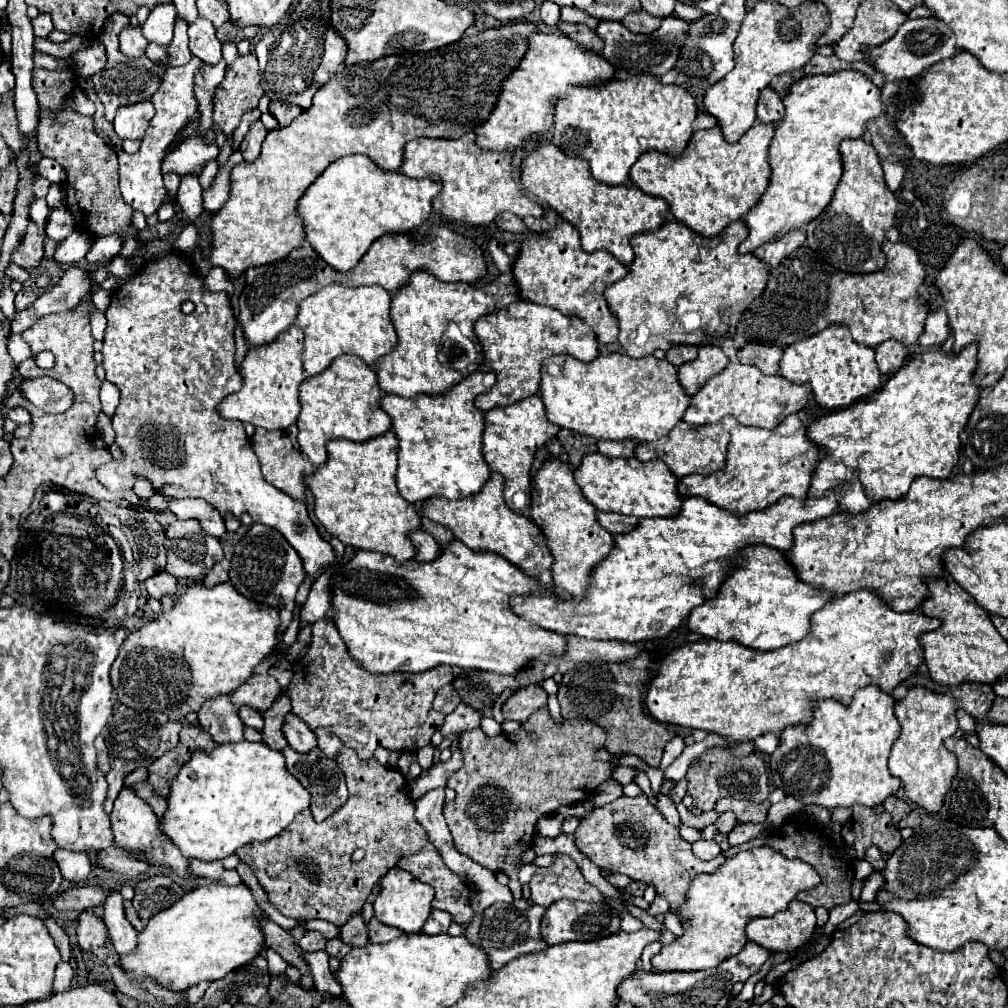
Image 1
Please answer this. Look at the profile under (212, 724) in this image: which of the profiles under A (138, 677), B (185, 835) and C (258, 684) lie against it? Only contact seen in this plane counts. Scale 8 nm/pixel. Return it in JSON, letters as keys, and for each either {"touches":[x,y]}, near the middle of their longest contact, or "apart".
{"A":{"touches":[210,698]},"B":{"touches":[229,742]},"C":{"touches":[231,703]}}

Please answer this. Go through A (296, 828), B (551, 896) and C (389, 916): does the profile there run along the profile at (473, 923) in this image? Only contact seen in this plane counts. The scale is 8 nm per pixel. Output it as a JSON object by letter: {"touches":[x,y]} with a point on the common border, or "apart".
{"A":{"touches":[412,854]},"B":"apart","C":{"touches":[420,881]}}

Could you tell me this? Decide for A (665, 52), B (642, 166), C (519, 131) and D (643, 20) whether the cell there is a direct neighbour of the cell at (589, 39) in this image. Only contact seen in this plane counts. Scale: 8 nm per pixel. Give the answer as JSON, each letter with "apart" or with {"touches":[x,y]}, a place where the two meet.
{"A":{"touches":[600,39]},"B":"apart","C":{"touches":[578,42]},"D":"apart"}

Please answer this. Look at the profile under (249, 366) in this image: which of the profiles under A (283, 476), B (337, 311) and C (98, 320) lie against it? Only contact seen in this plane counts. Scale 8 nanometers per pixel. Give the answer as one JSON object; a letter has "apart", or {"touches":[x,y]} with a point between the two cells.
{"A":{"touches":[271,429]},"B":{"touches":[302,348]},"C":"apart"}

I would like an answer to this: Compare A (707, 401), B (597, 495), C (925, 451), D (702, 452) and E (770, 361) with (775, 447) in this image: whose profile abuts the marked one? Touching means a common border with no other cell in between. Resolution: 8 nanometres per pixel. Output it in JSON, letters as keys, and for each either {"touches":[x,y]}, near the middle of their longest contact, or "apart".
{"A":{"touches":[765,427]},"B":{"touches":[677,491]},"C":{"touches":[816,462]},"D":{"touches":[713,471]},"E":"apart"}

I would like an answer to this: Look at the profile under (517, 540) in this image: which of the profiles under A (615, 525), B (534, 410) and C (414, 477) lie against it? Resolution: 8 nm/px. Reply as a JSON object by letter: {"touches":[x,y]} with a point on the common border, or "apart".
{"A":"apart","B":{"touches":[503,489]},"C":{"touches":[461,497]}}

